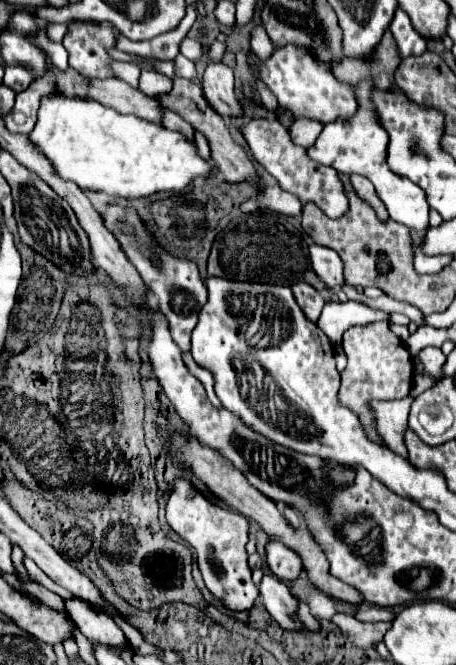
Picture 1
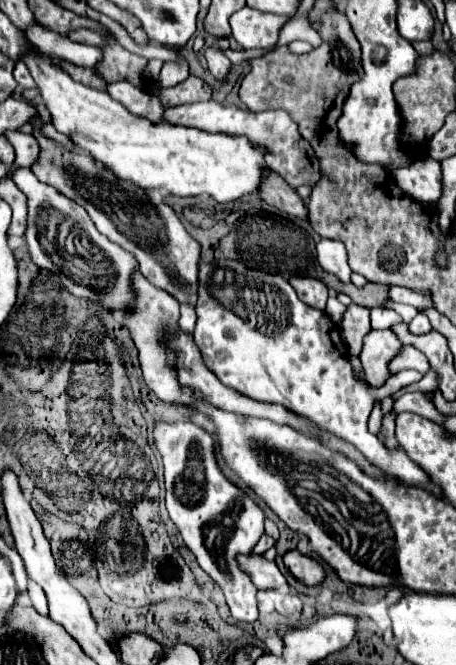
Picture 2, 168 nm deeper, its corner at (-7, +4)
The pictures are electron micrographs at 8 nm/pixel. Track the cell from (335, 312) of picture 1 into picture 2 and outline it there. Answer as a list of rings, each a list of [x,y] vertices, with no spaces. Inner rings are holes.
[[[333,296],[333,298],[329,298],[327,300],[327,310],[325,310],[329,316],[331,316],[331,320],[341,320],[341,316],[343,316],[343,312],[345,312],[345,306]]]

